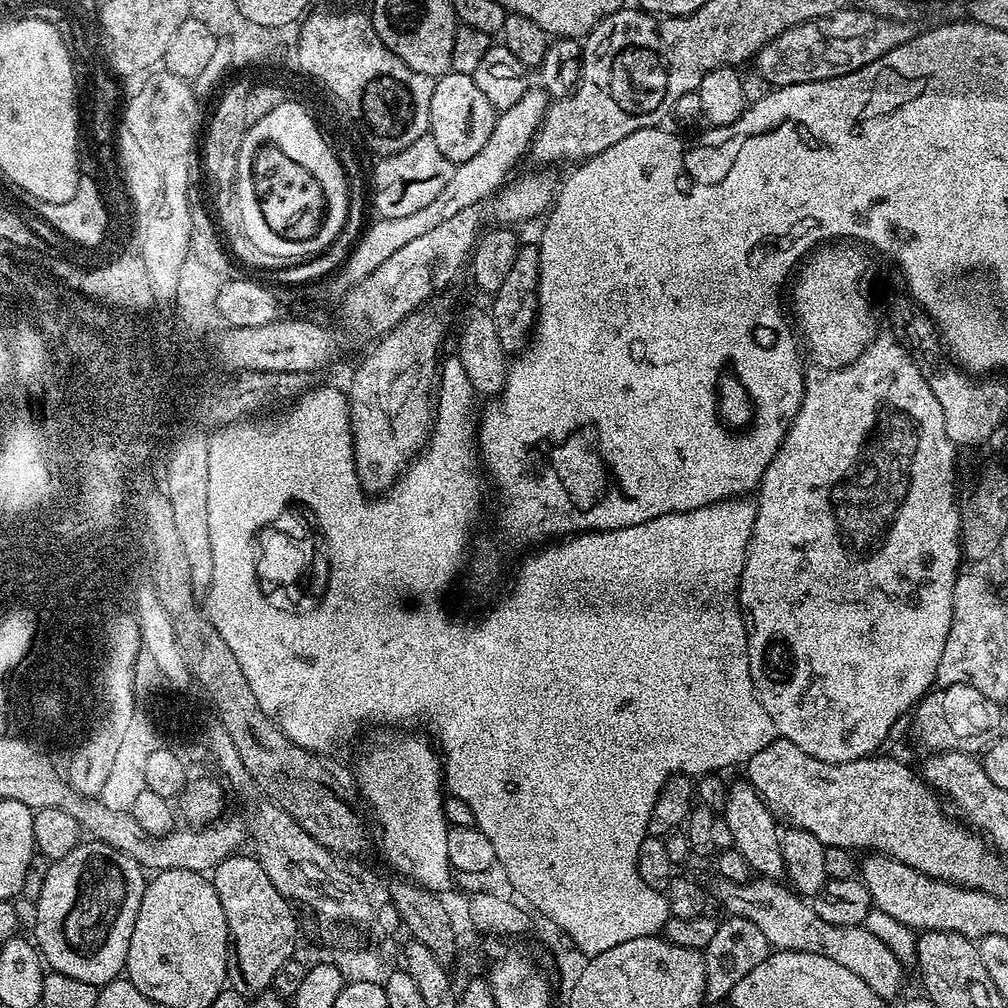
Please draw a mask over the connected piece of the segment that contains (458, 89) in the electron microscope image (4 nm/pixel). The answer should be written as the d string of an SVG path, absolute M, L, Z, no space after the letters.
M447 71L434 83L434 94L430 98L430 135L438 142L438 150L450 158L453 166L460 165L468 158L474 158L482 146L486 146L486 138L490 138L490 130L494 130L498 113L489 100L482 95L482 90L474 86L471 76Z

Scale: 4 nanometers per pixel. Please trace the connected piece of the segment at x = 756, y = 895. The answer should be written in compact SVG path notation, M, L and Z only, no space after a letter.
M763 878L749 879L746 884L735 884L729 880L713 879L712 892L716 900L724 904L725 913L729 917L741 916L762 930L766 942L773 949L781 952L809 952L822 954L826 958L834 958L840 966L854 970L868 986L883 1000L895 1001L904 984L905 965L893 954L890 946L882 942L866 926L834 926L818 918L807 899L796 895L791 889L784 890L781 883Z

